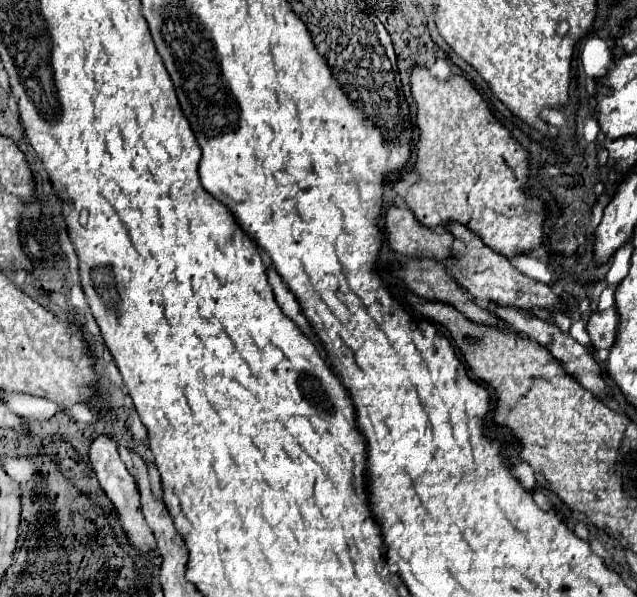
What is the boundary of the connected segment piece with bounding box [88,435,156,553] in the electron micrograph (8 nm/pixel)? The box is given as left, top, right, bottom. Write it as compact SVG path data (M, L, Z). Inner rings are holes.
M98 435L98 437L92 441L88 455L90 455L92 469L96 471L102 489L104 489L106 495L112 499L112 503L114 503L118 515L120 515L122 527L124 527L124 531L128 533L130 543L132 543L140 553L152 553L152 551L156 551L156 541L154 541L152 529L148 527L148 523L146 523L146 519L144 519L144 515L142 515L140 493L138 493L136 481L134 481L134 477L128 473L124 461L120 459L120 455L118 455L118 445L116 445L114 437L112 437L112 435Z

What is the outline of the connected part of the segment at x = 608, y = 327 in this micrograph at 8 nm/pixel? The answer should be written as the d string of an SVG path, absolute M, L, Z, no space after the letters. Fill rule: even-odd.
M610 307L606 311L592 313L586 329L592 337L592 345L596 349L606 349L606 347L614 345L616 335L618 335L618 327L620 327L620 315L618 315L616 307Z

